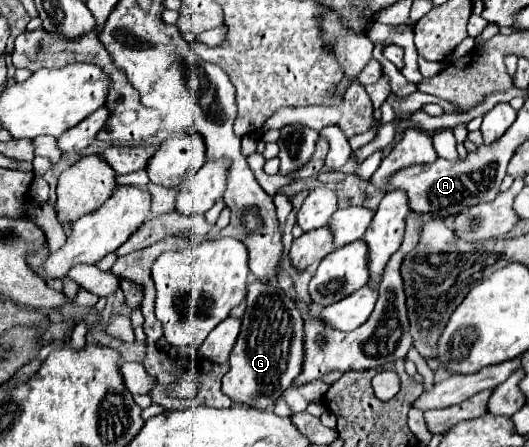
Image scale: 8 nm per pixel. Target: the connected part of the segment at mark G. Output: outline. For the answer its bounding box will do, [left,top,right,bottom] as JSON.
[222,282,302,410]

